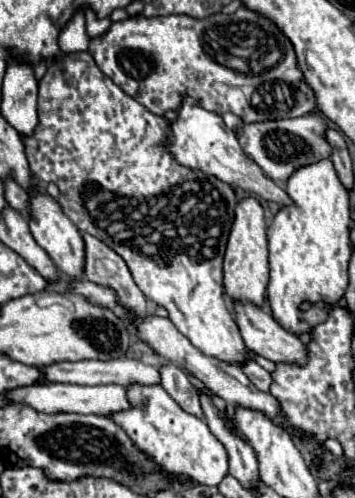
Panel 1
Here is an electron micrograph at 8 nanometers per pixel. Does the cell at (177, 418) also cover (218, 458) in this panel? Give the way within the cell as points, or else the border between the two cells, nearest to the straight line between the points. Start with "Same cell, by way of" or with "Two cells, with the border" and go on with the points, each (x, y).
Same cell, by way of (205, 437)

